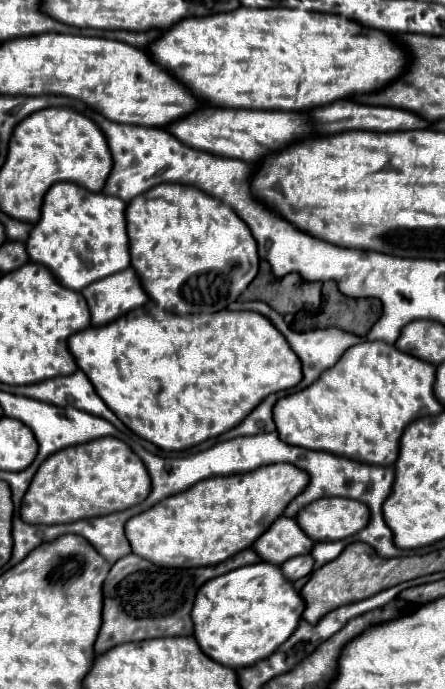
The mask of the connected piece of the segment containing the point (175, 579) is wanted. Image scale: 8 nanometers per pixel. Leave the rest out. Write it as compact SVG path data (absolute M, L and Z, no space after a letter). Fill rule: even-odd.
M244 549L230 557L228 561L218 563L216 567L194 567L194 569L166 569L158 567L134 553L118 559L106 581L104 581L104 613L102 613L102 629L96 639L96 653L102 655L108 649L130 643L144 641L156 637L174 637L174 635L192 635L192 605L196 591L210 579L224 575L226 571L252 565L262 561L254 549Z

